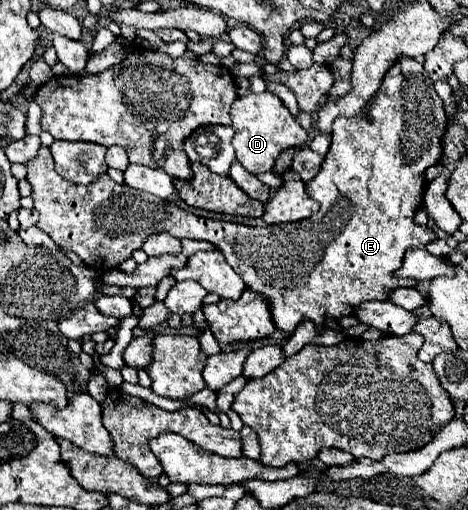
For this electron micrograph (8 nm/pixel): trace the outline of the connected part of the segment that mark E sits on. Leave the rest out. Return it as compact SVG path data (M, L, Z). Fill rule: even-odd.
M399 58L391 66L379 94L365 114L357 118L337 118L333 122L329 154L319 174L307 182L307 194L315 198L321 208L311 218L299 220L297 226L329 226L329 230L337 230L337 234L325 242L321 262L305 274L301 286L285 282L281 274L269 274L269 270L265 270L265 258L261 258L261 242L265 242L265 238L277 238L277 234L281 234L281 224L275 224L273 230L265 230L265 226L253 230L243 224L201 218L167 200L117 184L107 174L81 186L55 172L53 156L45 146L37 158L29 160L25 166L35 210L39 212L37 228L47 232L57 246L75 252L85 266L91 266L99 274L109 272L131 258L131 252L141 248L145 240L157 232L167 232L179 240L207 240L223 252L225 260L245 280L247 288L271 300L275 326L293 334L305 316L313 320L317 328L323 328L325 316L337 320L351 314L353 306L361 302L387 300L387 292L393 290L393 286L413 288L417 284L413 280L395 278L393 272L401 268L407 248L425 248L427 242L435 240L435 234L427 226L417 226L413 222L413 214L423 194L421 176L441 158L441 136L445 128L447 114L443 102L423 66L411 58Z

